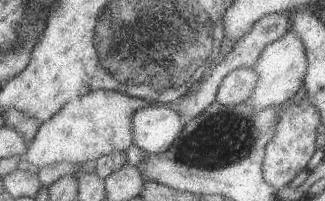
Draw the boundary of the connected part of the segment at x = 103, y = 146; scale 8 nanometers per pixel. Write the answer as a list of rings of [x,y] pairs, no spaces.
[[[107,90],[75,97],[62,111],[42,123],[30,151],[24,155],[22,161],[27,167],[40,169],[61,162],[83,165],[117,150],[127,153],[135,145],[133,116],[137,110],[148,104],[146,100],[135,96]]]

